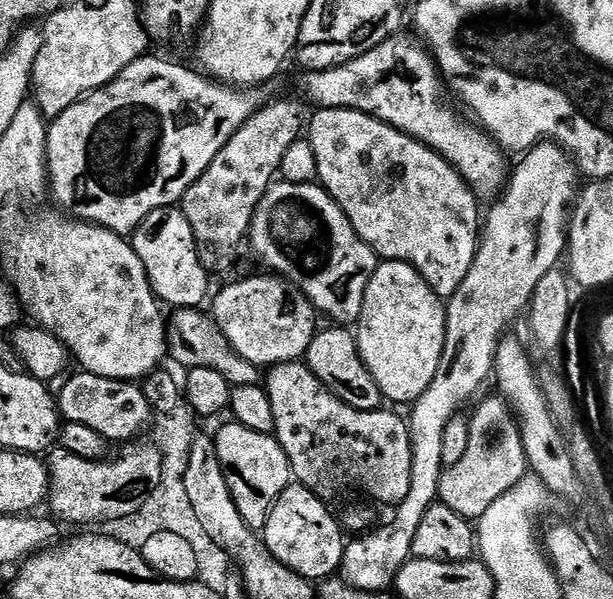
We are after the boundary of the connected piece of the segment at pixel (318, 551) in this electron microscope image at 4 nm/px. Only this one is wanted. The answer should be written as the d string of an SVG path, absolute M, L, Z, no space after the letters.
M292 482L273 505L261 538L267 548L291 571L308 581L330 579L343 566L344 528L331 516L324 500L307 487Z

